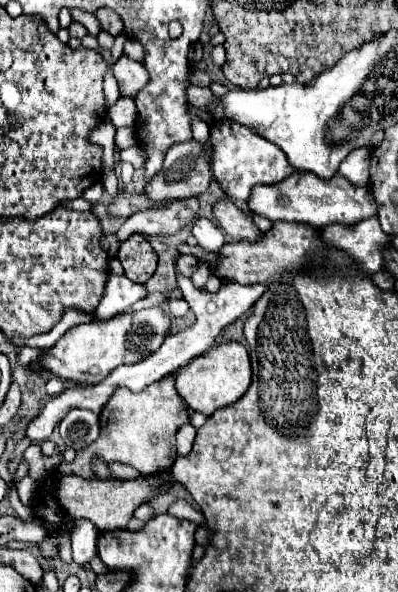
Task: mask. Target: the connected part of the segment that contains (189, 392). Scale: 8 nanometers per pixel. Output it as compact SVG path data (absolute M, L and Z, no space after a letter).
M229 342L221 346L213 346L209 352L193 358L189 366L185 366L177 374L177 392L189 404L191 410L211 416L215 410L235 404L251 386L251 360L247 348L239 342Z

